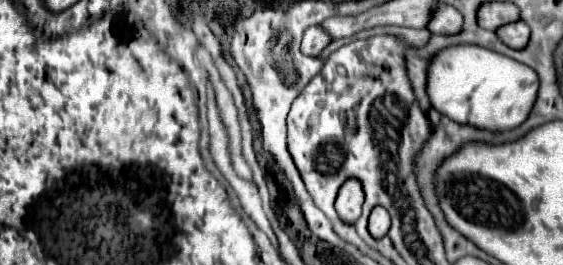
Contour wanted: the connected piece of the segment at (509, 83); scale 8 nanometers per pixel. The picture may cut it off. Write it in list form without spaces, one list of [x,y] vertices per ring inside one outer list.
[[[449,46],[429,62],[429,102],[447,118],[485,130],[511,130],[523,124],[537,98],[537,74],[483,46]]]

